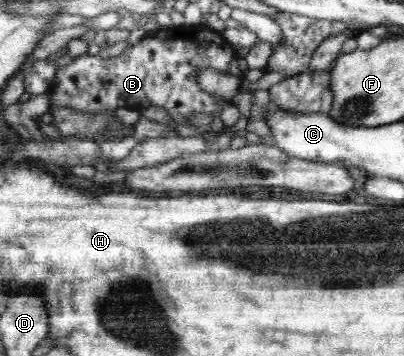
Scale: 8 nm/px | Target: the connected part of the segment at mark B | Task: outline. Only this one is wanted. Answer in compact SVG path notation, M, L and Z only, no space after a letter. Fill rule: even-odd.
M200 24L170 26L169 28L157 28L151 34L147 34L140 41L135 41L131 46L124 49L122 55L118 57L110 57L110 59L102 59L102 57L90 57L88 53L78 56L72 63L65 64L60 67L60 73L56 81L58 87L54 91L54 99L52 99L52 107L62 107L62 109L71 109L75 113L83 113L88 117L96 117L89 115L94 111L116 111L118 107L164 107L174 121L182 123L186 119L186 115L196 115L196 113L206 113L206 115L218 115L222 113L218 107L218 101L222 101L220 97L216 97L216 92L204 91L198 84L198 77L204 71L215 71L220 75L225 75L228 71L230 61L236 57L236 53L232 51L230 43L226 43L224 39L218 37L208 37L208 26Z

